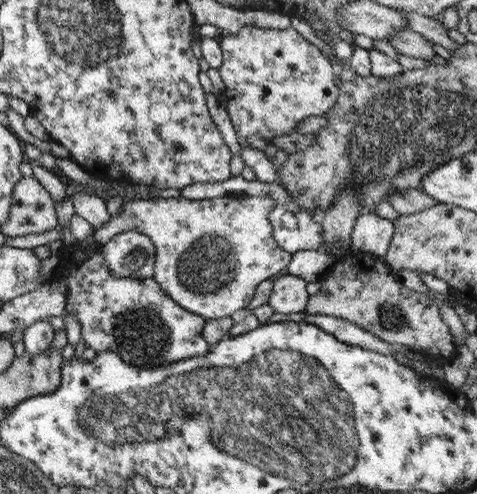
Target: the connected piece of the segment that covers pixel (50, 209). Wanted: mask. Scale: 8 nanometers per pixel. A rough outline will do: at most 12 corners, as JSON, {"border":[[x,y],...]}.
{"border":[[36,178],[19,180],[8,237],[58,226],[55,202]]}

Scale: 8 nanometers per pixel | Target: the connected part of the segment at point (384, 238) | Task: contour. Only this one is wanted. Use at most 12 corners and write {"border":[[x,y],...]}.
{"border":[[375,212],[355,222],[350,249],[383,257],[393,222]]}

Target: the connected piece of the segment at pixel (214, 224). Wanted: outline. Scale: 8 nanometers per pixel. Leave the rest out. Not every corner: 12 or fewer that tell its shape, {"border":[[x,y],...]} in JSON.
{"border":[[269,196],[127,198],[153,279],[205,321],[247,308],[292,255]]}

